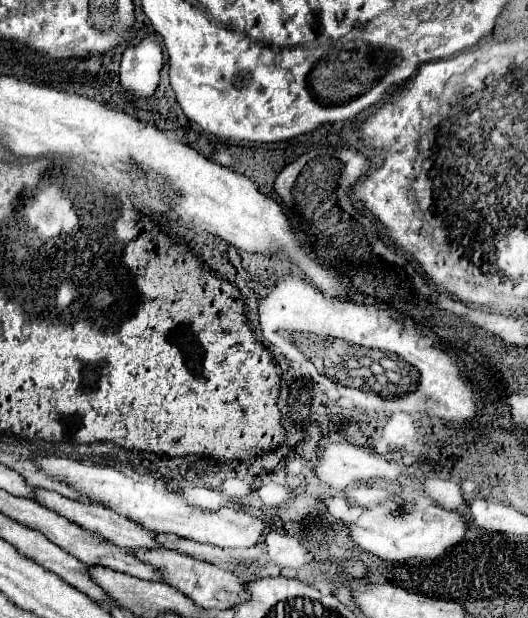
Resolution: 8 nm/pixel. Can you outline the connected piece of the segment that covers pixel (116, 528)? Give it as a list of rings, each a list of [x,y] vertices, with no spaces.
[[[38,490],[36,492],[36,500],[42,506],[46,506],[46,508],[50,508],[50,510],[66,516],[68,520],[72,520],[72,522],[76,522],[76,524],[80,524],[80,526],[84,526],[84,528],[88,528],[88,530],[104,536],[106,540],[112,540],[118,546],[126,546],[126,548],[132,548],[132,550],[138,550],[138,548],[146,548],[146,550],[162,548],[162,544],[156,540],[156,534],[154,532],[150,532],[148,528],[142,528],[140,524],[134,524],[134,522],[126,520],[124,516],[118,516],[118,514],[110,512],[108,508],[92,506],[92,504],[80,504],[80,502],[74,502],[70,498],[60,496],[58,492],[48,492],[48,490]]]

